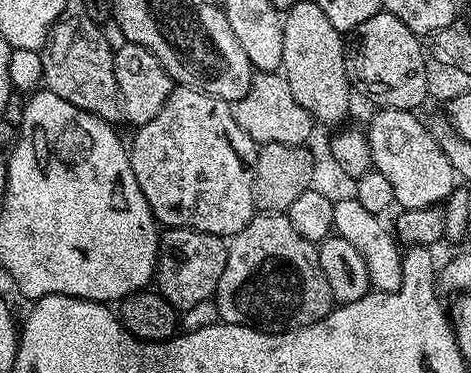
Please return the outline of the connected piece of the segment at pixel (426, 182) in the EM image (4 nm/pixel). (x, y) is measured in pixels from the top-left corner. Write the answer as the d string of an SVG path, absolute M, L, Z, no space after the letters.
M383 108L374 113L373 121L367 127L372 167L391 182L396 203L401 204L402 209L444 205L454 190L455 173L427 124L413 112L394 108Z

